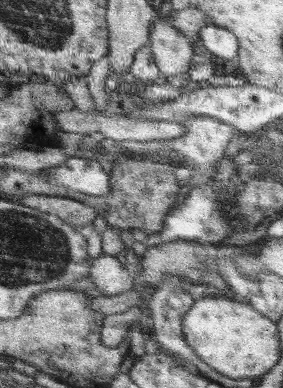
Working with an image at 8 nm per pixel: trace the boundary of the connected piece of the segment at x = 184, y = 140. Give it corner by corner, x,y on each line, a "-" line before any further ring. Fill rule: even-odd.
206,115
189,116
187,119
178,118
176,121
183,124
187,130
178,138
166,140
156,139
144,142
137,140
117,140
116,143
119,147
130,150
135,154
143,154
148,151
164,151
165,148
171,148
171,150
176,150
187,158
187,166
194,171
194,175
198,181
206,182
213,180
213,177
217,174
216,170
222,161
221,159
224,157
223,152
226,150
226,146
230,144
233,136
237,136
236,134
239,130
235,126
223,123
219,119

